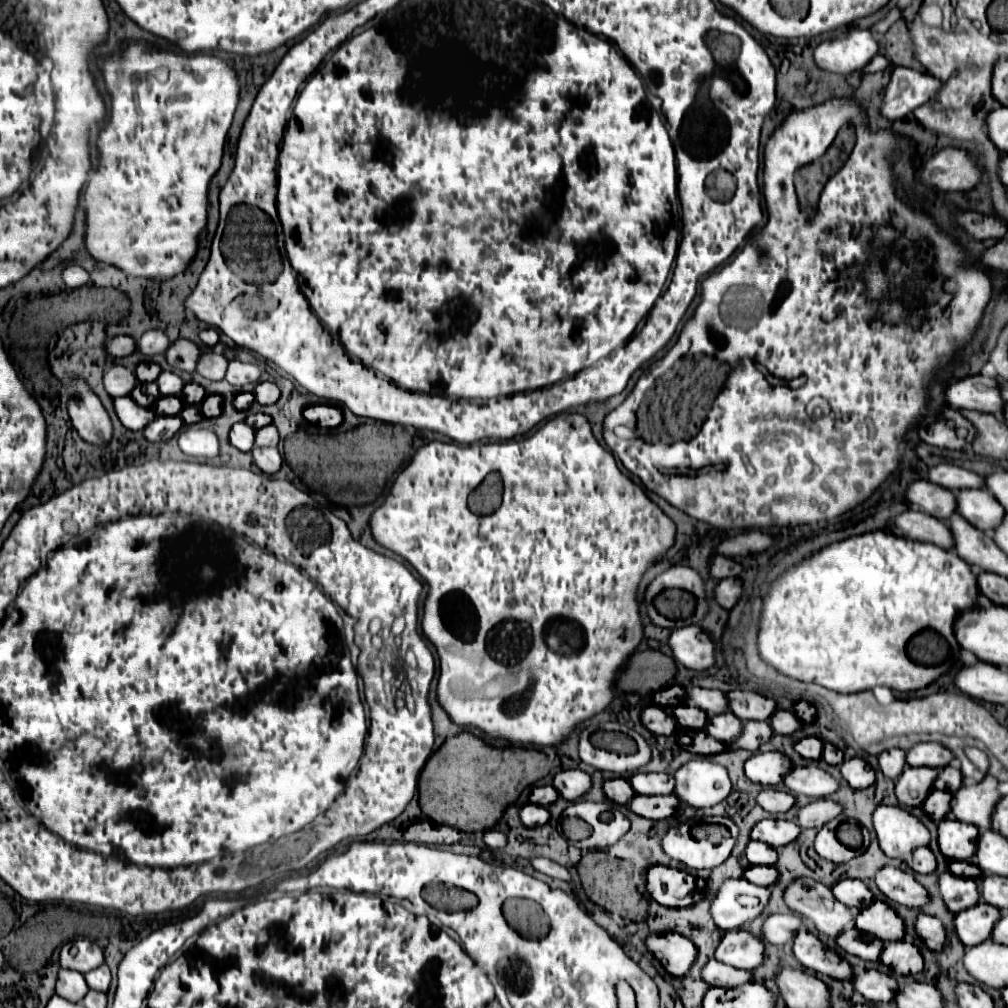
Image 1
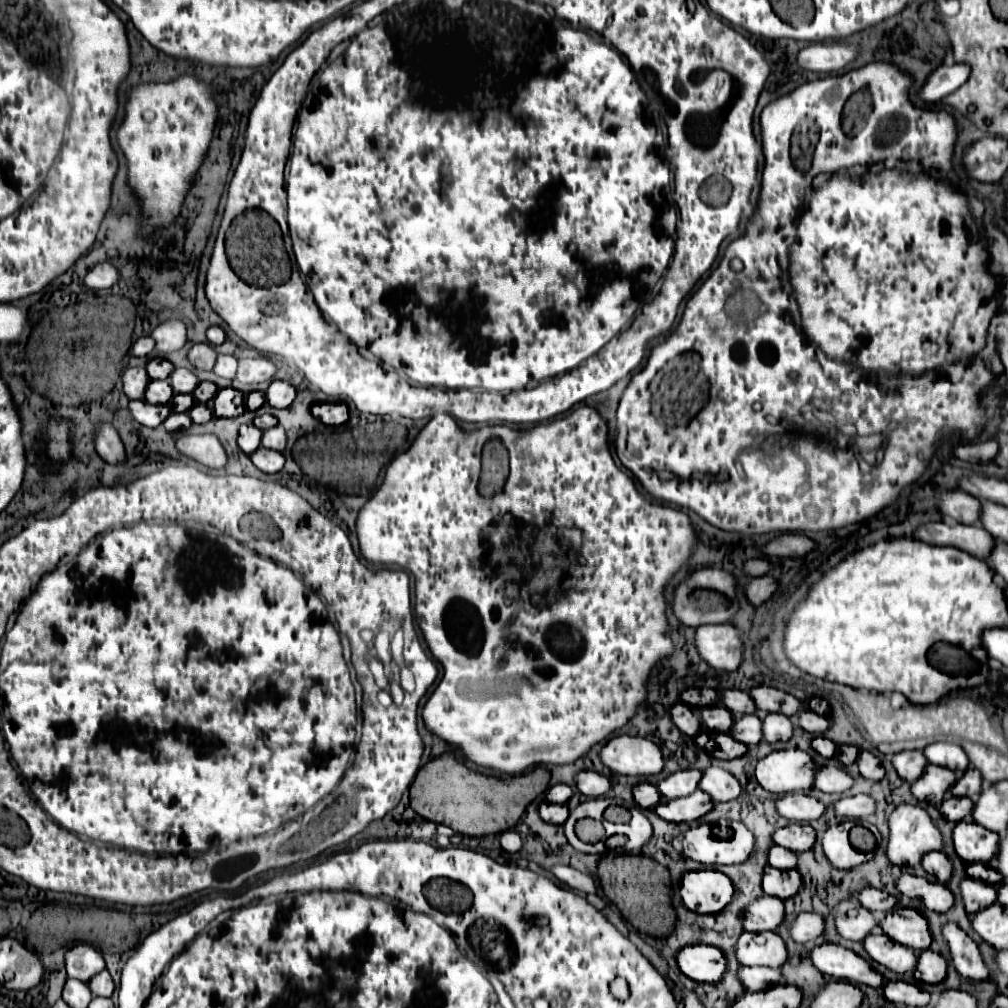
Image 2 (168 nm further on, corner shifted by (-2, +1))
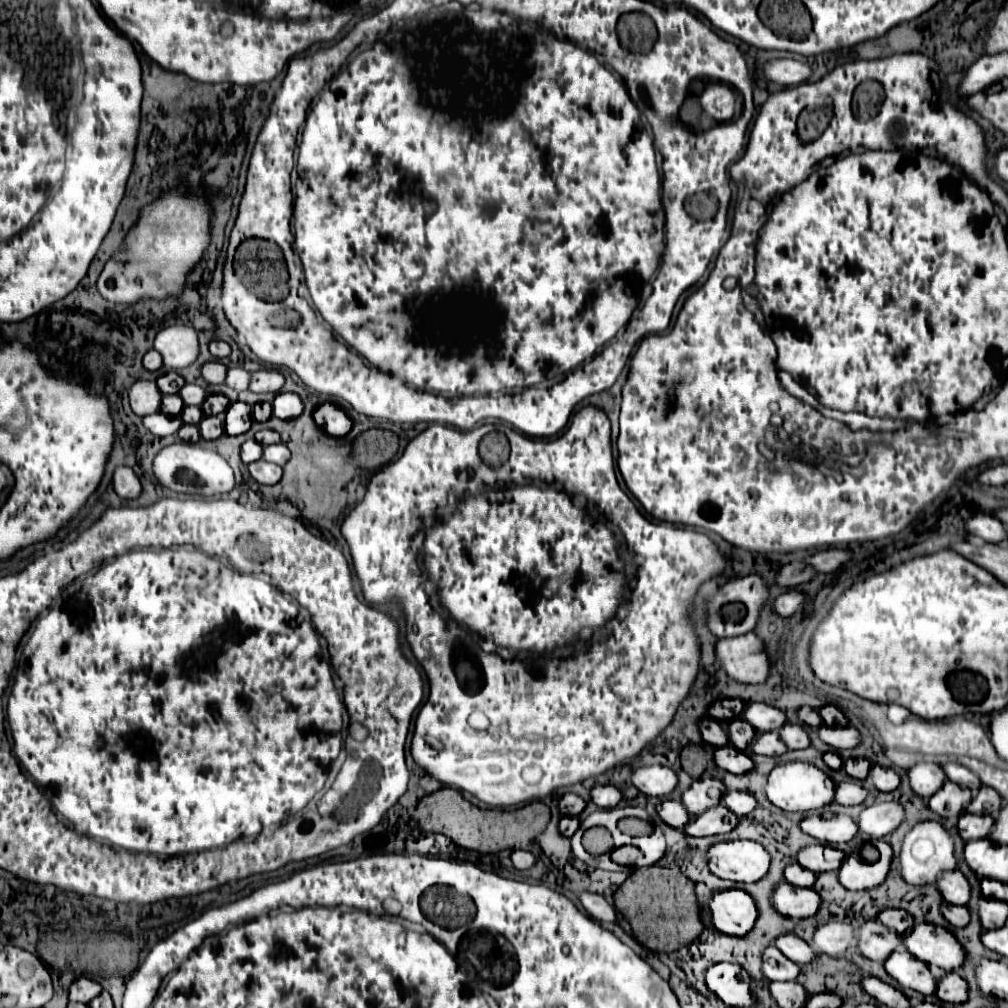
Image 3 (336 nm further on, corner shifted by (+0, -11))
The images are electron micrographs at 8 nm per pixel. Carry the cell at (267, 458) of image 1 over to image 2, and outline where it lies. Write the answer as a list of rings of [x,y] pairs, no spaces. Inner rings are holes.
[[[257,447],[249,457],[251,457],[251,461],[253,461],[253,465],[257,469],[261,469],[263,473],[269,473],[269,475],[281,471],[283,469],[283,463],[285,463],[281,451],[265,449],[265,447]]]

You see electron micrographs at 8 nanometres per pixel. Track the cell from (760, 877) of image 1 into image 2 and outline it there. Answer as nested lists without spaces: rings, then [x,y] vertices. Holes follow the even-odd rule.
[[[765,867],[763,873],[763,891],[767,895],[775,895],[779,899],[789,899],[801,889],[801,875],[797,869],[779,871],[773,867]]]

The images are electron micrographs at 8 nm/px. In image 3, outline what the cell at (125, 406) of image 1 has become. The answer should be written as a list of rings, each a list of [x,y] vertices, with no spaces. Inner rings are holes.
[[[153,413],[153,415],[147,415],[143,417],[143,423],[145,427],[153,433],[153,435],[173,435],[181,429],[183,421],[181,417],[175,417],[175,415],[163,415],[163,413]]]

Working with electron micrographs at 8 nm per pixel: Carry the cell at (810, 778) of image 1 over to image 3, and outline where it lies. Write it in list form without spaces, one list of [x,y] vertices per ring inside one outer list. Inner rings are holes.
[[[841,783],[835,789],[835,801],[841,805],[861,805],[869,791],[861,783]]]

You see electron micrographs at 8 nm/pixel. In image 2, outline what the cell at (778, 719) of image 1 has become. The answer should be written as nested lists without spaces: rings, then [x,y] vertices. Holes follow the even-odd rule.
[[[803,709],[797,713],[797,725],[807,733],[823,733],[829,727],[829,721],[809,709]]]

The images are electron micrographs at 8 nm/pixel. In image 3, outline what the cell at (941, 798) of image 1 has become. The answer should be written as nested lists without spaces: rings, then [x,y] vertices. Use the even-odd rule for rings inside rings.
[[[963,813],[959,817],[959,833],[965,841],[969,839],[985,839],[989,837],[989,831],[993,827],[995,819],[991,815],[973,815],[973,813]]]

